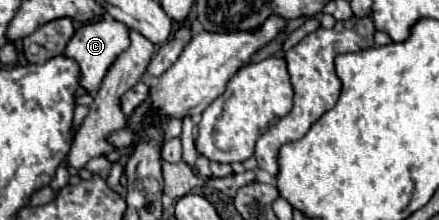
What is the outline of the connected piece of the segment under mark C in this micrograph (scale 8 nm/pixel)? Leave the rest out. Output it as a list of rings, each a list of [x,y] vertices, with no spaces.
[[[101,19],[101,21],[95,21],[91,25],[83,25],[73,35],[73,39],[69,41],[69,45],[65,49],[65,57],[71,57],[73,61],[77,61],[77,65],[79,65],[79,85],[89,95],[93,95],[99,89],[101,79],[105,77],[105,73],[111,67],[111,63],[115,61],[115,57],[119,53],[123,53],[127,49],[127,45],[129,45],[129,29],[123,23]]]

